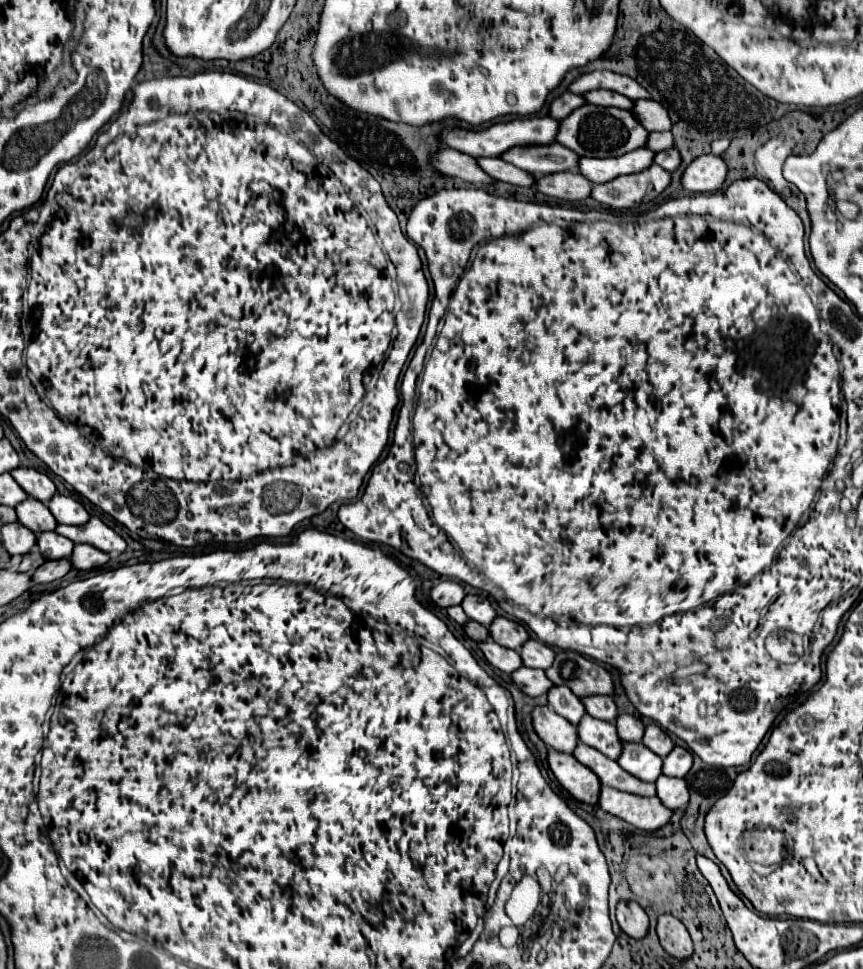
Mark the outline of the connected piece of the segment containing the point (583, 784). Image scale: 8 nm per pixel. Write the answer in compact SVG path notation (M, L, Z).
M549 750L549 766L559 780L559 784L577 800L595 806L599 802L599 790L601 782L599 778L583 766L573 754L559 754L555 750Z

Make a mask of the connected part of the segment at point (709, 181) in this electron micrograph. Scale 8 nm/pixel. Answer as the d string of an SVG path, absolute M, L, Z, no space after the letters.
M699 156L697 160L693 160L683 178L681 184L685 190L689 192L717 192L727 176L727 164L721 156Z

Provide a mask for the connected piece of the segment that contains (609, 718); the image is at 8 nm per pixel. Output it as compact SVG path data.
M589 696L587 700L583 700L583 704L593 718L599 718L605 722L615 722L619 716L617 706L611 696Z

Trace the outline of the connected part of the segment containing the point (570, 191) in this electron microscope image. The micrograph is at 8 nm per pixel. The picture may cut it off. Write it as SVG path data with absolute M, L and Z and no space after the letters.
M559 172L537 178L537 188L559 200L585 200L591 196L593 184L581 172Z

